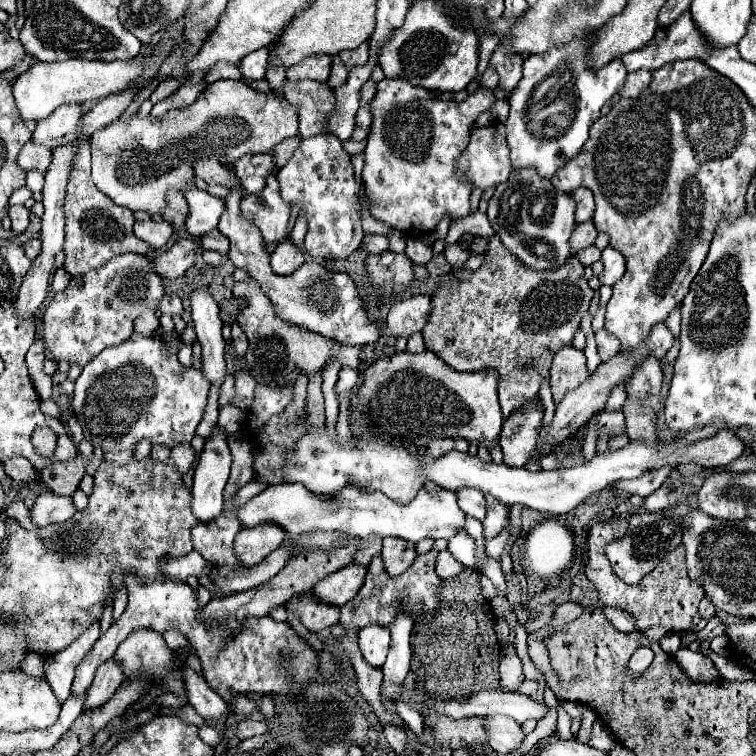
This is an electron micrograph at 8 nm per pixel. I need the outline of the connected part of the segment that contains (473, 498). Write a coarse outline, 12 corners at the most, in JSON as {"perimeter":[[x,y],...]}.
{"perimeter":[[460,489],[458,505],[484,521],[486,499],[480,489]]}

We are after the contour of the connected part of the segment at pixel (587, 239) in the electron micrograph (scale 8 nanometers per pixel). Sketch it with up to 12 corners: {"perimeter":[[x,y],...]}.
{"perimeter":[[592,221],[578,223],[570,237],[572,253],[590,247],[598,231]]}

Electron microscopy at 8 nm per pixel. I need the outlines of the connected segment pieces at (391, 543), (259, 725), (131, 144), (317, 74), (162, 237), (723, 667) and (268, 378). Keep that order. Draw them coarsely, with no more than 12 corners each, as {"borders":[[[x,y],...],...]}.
{"borders":[[[386,537],[382,559],[390,577],[416,559],[416,545]],[[246,719],[238,725],[236,737],[254,737],[268,731],[266,721]],[[244,81],[90,137],[92,179],[154,215],[196,159],[270,153],[298,113]],[[314,55],[290,67],[288,79],[328,81],[330,55]],[[160,219],[136,221],[134,233],[152,251],[166,245],[172,225]],[[704,641],[706,655],[714,661],[720,675],[728,681],[744,681],[750,671],[710,649]],[[254,279],[236,283],[236,321],[256,383],[294,385],[328,359],[358,367],[338,345],[276,317]]]}

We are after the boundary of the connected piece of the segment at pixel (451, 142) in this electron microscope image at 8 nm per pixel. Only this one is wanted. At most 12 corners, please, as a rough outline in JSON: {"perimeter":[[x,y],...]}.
{"perimeter":[[382,79],[362,171],[370,215],[406,235],[470,215],[454,163],[494,105]]}

